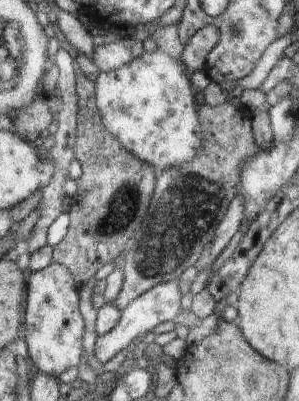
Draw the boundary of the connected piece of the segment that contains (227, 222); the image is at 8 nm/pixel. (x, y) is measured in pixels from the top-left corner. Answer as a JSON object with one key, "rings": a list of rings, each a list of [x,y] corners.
{"rings":[[[238,194],[234,198],[233,204],[230,205],[229,212],[223,217],[221,224],[218,226],[218,230],[215,233],[214,241],[202,252],[202,256],[199,257],[199,262],[193,268],[187,269],[187,274],[182,274],[185,282],[191,282],[204,268],[209,268],[216,258],[223,252],[227,244],[231,242],[231,238],[241,228],[241,225],[245,221],[245,198]]]}

